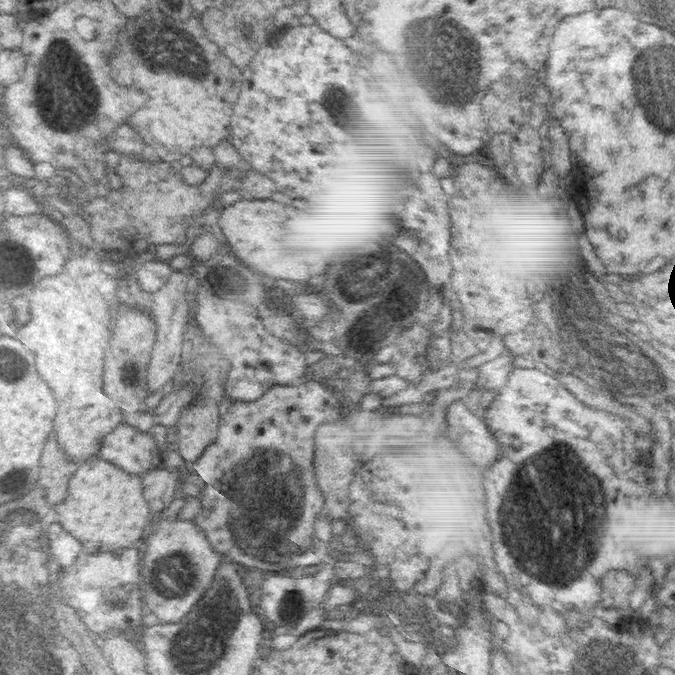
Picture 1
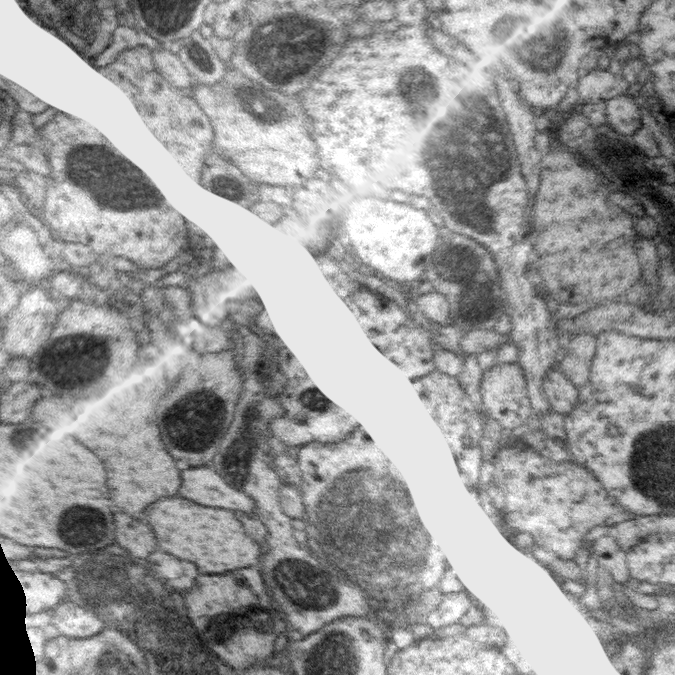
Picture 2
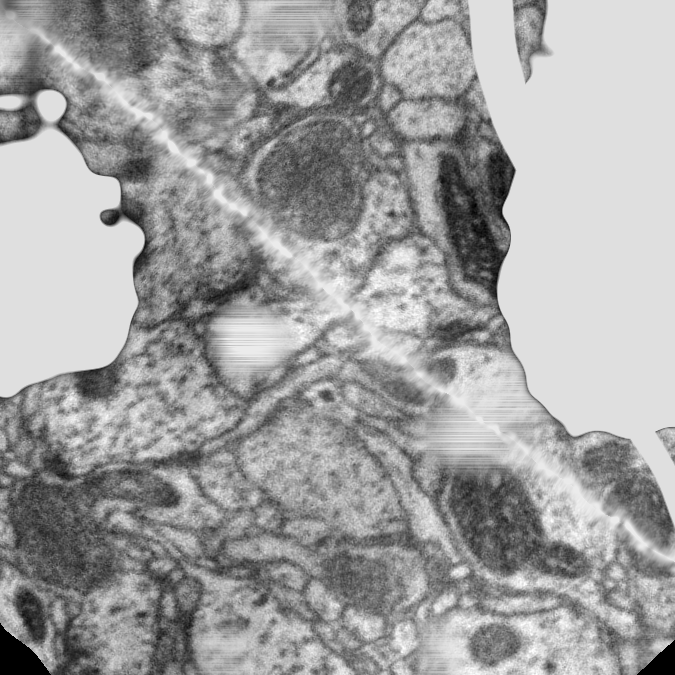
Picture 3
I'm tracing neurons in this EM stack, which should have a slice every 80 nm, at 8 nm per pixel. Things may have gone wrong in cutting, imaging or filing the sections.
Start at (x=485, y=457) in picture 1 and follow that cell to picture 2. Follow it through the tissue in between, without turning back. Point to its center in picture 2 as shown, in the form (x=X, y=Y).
(x=563, y=397)

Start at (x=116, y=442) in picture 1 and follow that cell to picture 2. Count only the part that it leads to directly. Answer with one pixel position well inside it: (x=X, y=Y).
(x=203, y=486)

